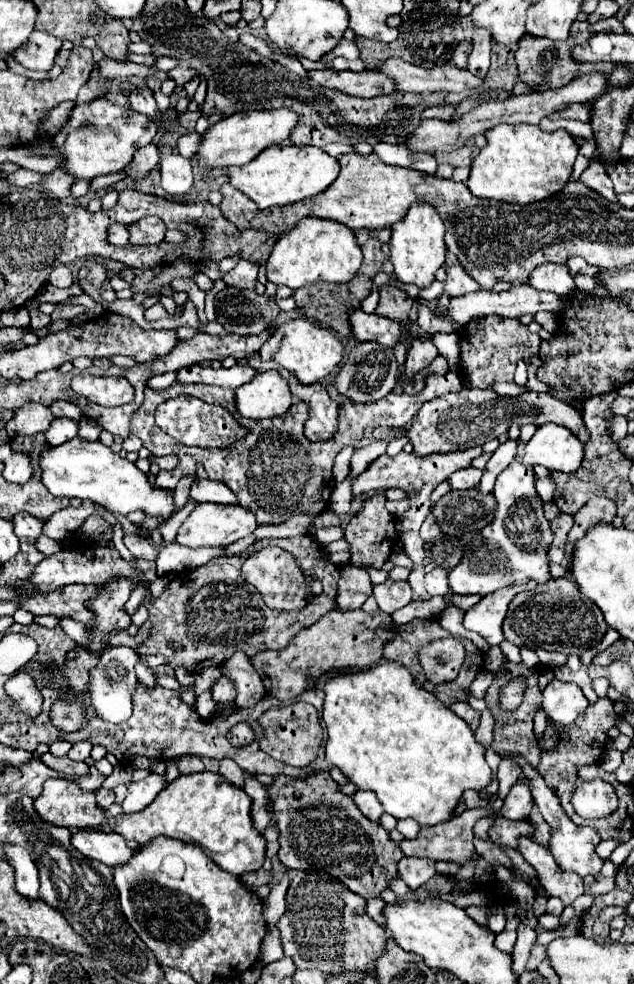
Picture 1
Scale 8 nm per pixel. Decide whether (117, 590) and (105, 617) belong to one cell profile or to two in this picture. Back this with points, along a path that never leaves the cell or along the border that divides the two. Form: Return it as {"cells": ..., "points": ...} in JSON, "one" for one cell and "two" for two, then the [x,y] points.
{"cells":"one","points":[[111,603]]}

